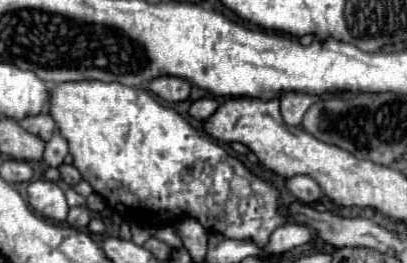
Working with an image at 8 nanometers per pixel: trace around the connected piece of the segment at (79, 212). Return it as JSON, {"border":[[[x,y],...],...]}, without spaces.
{"border":[[[71,207],[67,215],[67,223],[75,229],[85,229],[87,223],[91,221],[91,213],[87,207]]]}

